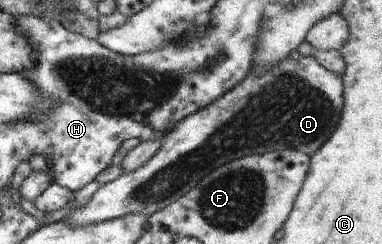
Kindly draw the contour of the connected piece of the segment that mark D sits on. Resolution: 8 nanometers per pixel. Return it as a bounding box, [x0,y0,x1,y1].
[62,57,343,227]

